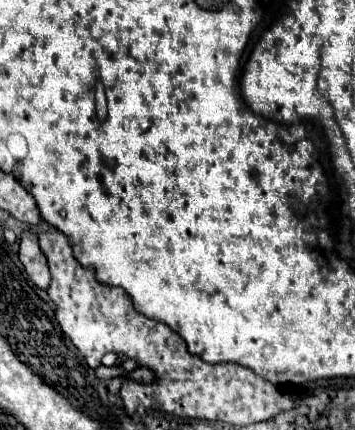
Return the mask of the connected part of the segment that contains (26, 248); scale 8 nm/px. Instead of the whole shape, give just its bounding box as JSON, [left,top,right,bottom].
[19,232,51,288]

